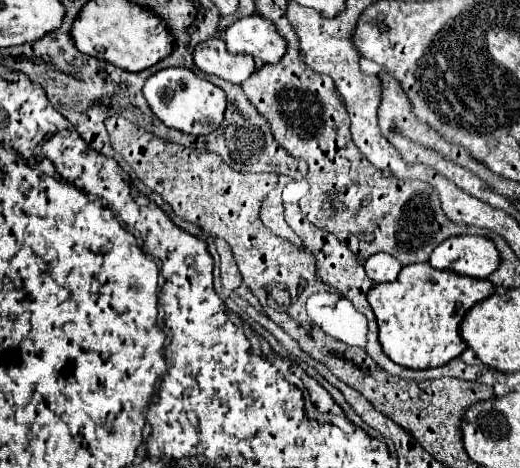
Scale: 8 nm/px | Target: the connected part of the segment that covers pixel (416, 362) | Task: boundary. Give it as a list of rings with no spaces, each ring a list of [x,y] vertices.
[[[417,263],[411,267],[403,267],[395,283],[373,285],[367,293],[367,301],[377,317],[379,341],[383,345],[385,355],[401,367],[421,371],[421,369],[441,367],[451,359],[459,357],[467,349],[463,339],[459,339],[459,325],[473,305],[485,301],[493,293],[495,293],[495,287],[491,287],[487,279],[483,279],[483,283],[475,283],[475,279],[459,279],[459,275],[447,275],[447,271],[431,271],[427,263],[423,265]]]

